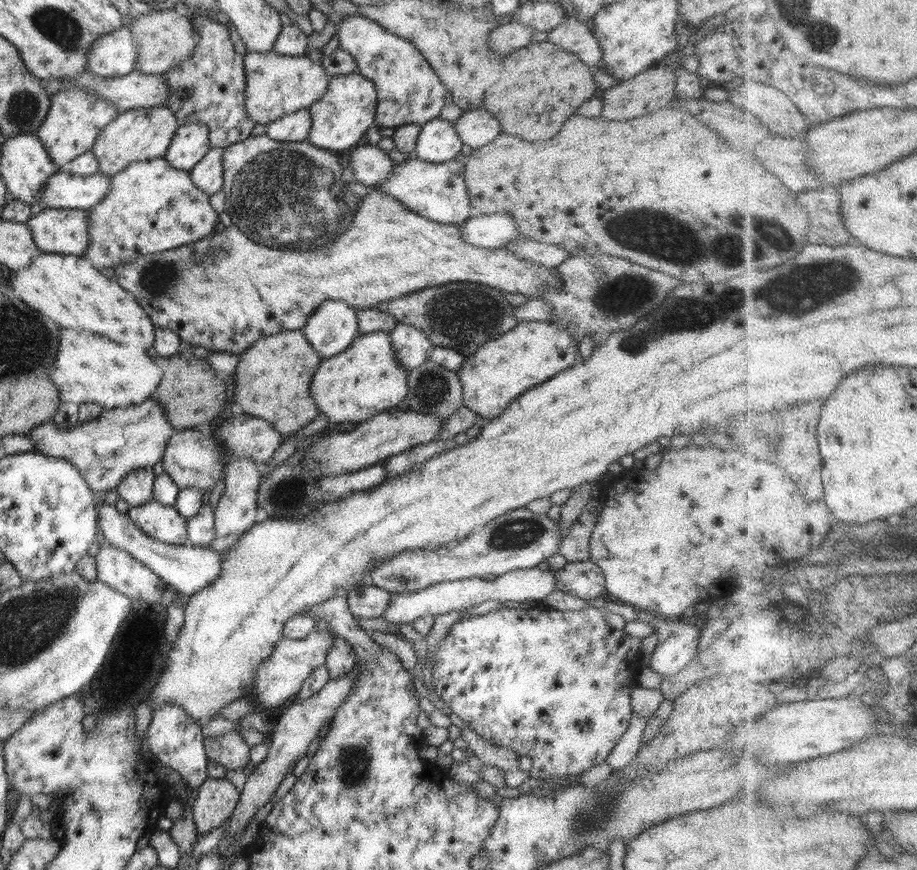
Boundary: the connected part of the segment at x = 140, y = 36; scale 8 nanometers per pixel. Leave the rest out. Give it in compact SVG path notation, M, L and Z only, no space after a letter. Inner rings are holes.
M174 9L139 15L128 24L128 27L132 31L134 43L138 45L134 71L142 74L164 74L185 58L192 56L200 42L191 19Z

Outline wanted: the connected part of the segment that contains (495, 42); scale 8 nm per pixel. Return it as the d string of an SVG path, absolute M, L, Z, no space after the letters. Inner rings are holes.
M511 21L508 24L498 25L490 31L488 47L490 51L508 56L512 52L531 44L536 30Z

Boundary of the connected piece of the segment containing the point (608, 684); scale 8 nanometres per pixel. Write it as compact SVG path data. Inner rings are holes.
M534 607L528 610L502 608L490 611L483 616L462 617L450 627L448 634L440 641L440 644L437 644L431 684L434 692L448 704L452 712L478 736L495 746L513 750L520 757L529 756L533 764L529 772L530 777L538 780L554 776L578 776L582 775L584 770L590 770L592 766L604 764L608 754L614 750L620 737L628 730L633 717L631 692L637 685L637 674L644 666L640 642L641 639L630 636L624 630L612 629L607 623L602 608L584 608L578 611L538 610Z

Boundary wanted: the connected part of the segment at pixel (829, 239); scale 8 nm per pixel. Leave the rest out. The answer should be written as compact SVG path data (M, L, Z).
M836 186L800 194L798 202L812 218L810 224L812 242L824 242L837 247L855 241L853 234L845 225L842 194Z

